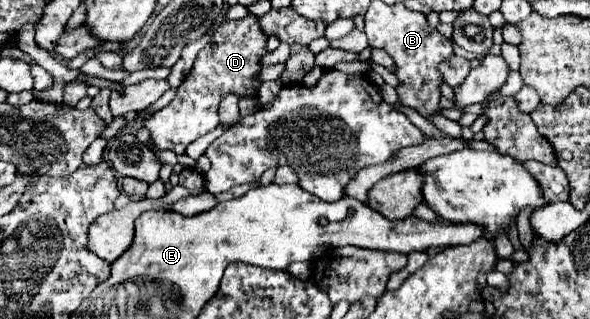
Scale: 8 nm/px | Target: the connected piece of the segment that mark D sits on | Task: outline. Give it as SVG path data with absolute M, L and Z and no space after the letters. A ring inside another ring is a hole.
M247 16L243 20L223 20L215 28L211 42L197 54L195 64L185 76L183 84L177 88L173 102L155 112L151 120L145 122L155 140L155 146L183 154L189 142L205 136L219 126L217 110L223 96L257 96L261 82L253 84L253 76L261 72L261 58L265 54L267 34L261 34L261 26L257 26L255 16Z

